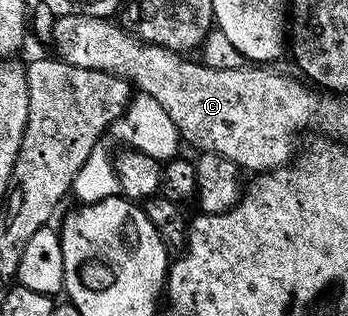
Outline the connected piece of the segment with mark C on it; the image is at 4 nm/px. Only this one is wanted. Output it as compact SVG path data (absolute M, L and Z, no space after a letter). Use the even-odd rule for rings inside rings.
M99 16L60 17L51 33L52 39L57 39L60 59L74 68L92 68L95 72L110 72L112 76L128 80L138 93L155 98L155 102L167 110L167 118L175 122L178 137L184 143L186 140L194 144L201 152L223 154L223 158L231 158L231 162L235 162L246 173L272 172L274 168L286 167L294 159L293 143L297 140L297 131L301 124L315 119L321 108L317 101L318 93L312 87L306 86L300 79L288 80L277 72L268 72L270 69L265 66L208 68L205 64L185 60L189 58L182 53L148 43L126 32L124 27L116 23L109 23L113 22Z

